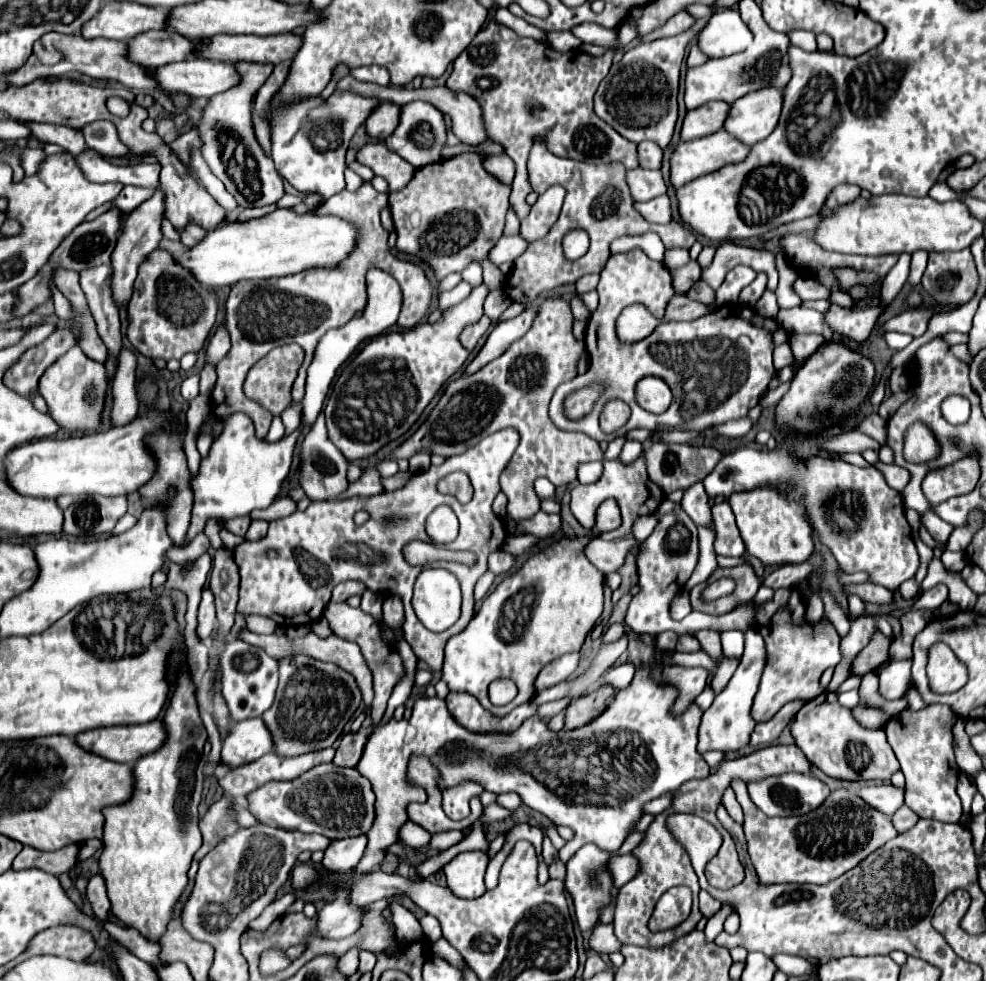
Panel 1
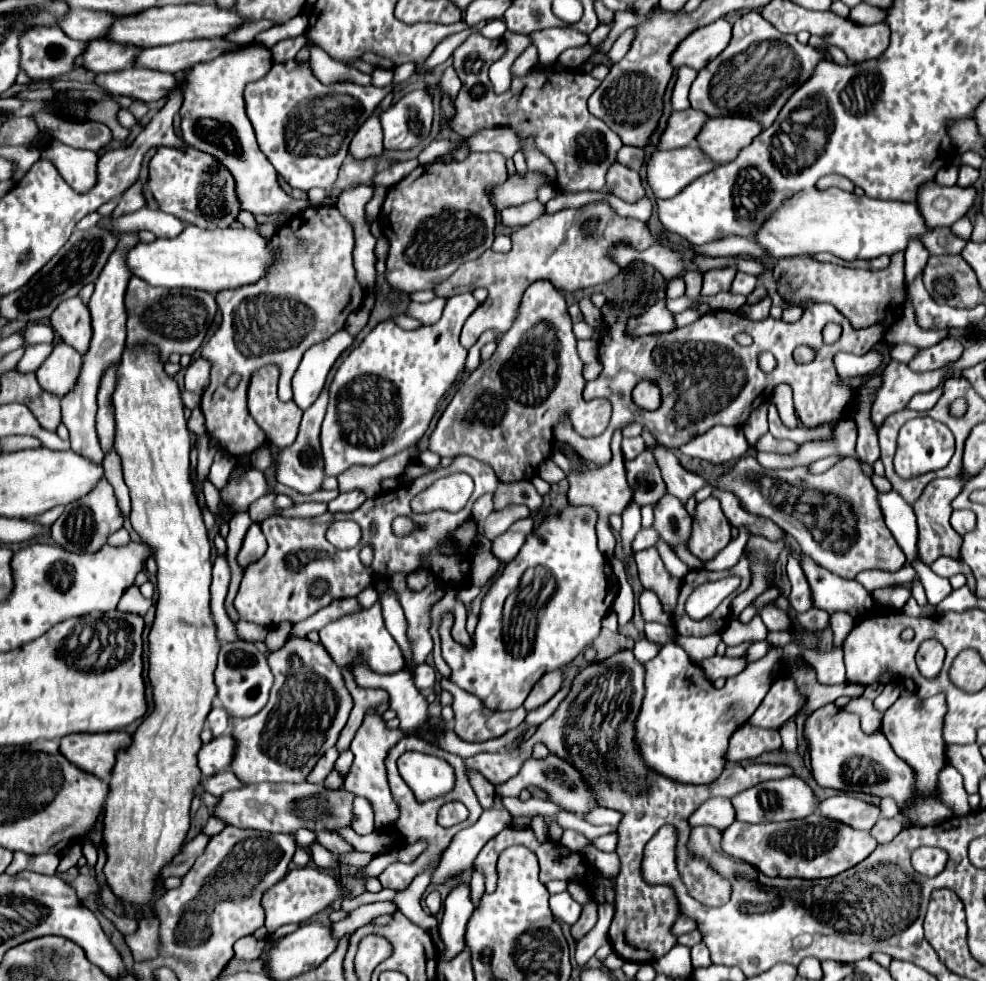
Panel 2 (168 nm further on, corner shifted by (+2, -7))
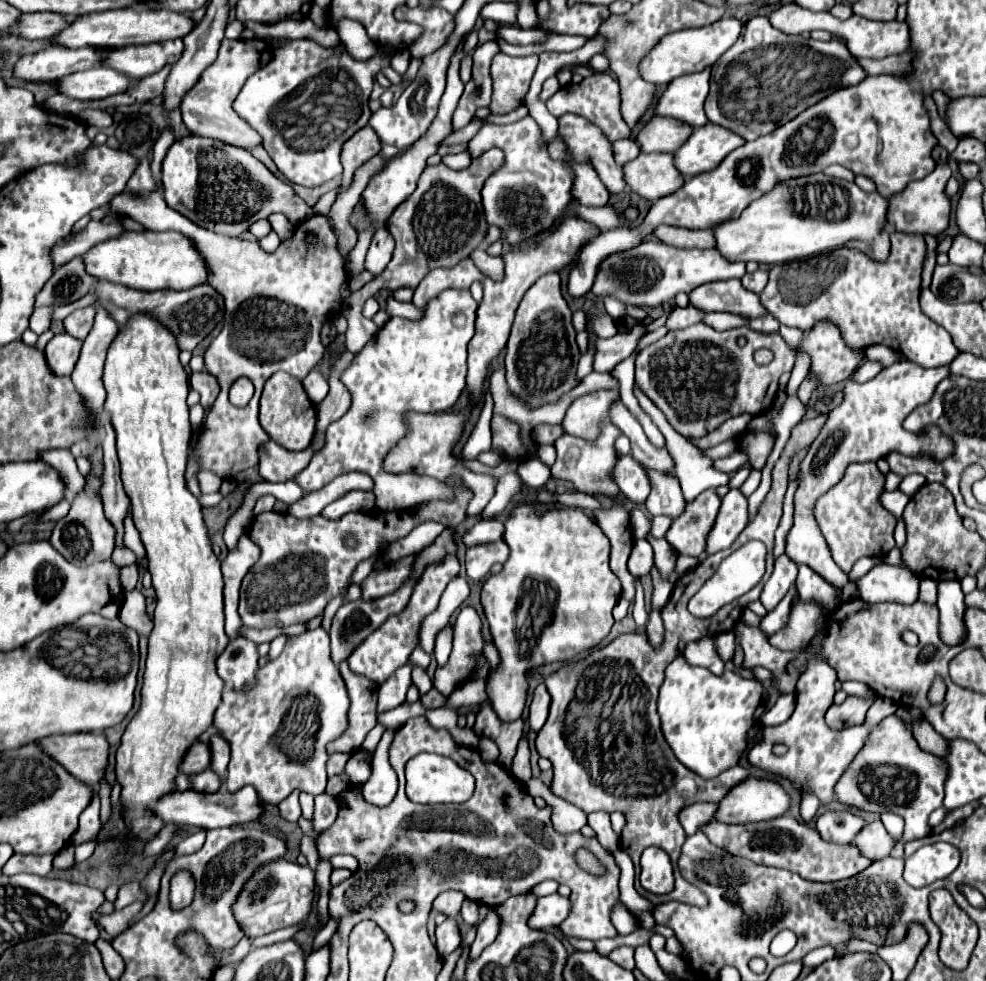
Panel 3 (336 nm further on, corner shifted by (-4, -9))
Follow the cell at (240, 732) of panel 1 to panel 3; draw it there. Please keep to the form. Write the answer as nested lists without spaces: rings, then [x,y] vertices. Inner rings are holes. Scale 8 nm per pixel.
[[[199,742],[199,744],[193,744],[189,748],[189,754],[183,758],[181,762],[181,772],[185,774],[197,774],[197,772],[203,772],[209,768],[209,744],[207,742]]]

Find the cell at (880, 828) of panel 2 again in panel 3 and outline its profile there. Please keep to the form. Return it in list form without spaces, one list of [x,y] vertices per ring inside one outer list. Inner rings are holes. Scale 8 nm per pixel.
[[[875,820],[871,824],[867,824],[857,838],[853,840],[853,844],[859,846],[861,854],[865,854],[869,860],[883,860],[887,856],[891,856],[891,850],[895,848],[895,844],[901,838],[891,836],[881,820]]]

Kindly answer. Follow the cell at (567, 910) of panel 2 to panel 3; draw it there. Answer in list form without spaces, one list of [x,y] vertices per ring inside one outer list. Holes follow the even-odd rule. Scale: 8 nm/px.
[[[559,894],[543,896],[543,898],[537,900],[535,912],[529,918],[529,926],[531,928],[541,928],[541,930],[557,928],[565,920],[565,916],[569,916],[569,912],[571,912],[569,898],[559,896]]]

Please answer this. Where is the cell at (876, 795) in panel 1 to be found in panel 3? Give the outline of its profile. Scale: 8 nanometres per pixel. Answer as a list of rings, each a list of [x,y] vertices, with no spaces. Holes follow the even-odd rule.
[[[827,810],[817,818],[815,828],[827,842],[851,842],[867,822],[847,810]]]

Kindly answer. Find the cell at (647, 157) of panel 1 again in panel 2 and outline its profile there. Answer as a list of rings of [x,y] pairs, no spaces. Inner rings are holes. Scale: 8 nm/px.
[[[623,146],[619,152],[617,152],[617,162],[631,168],[631,170],[639,170],[645,162],[645,154],[641,148],[635,148],[635,146]]]

